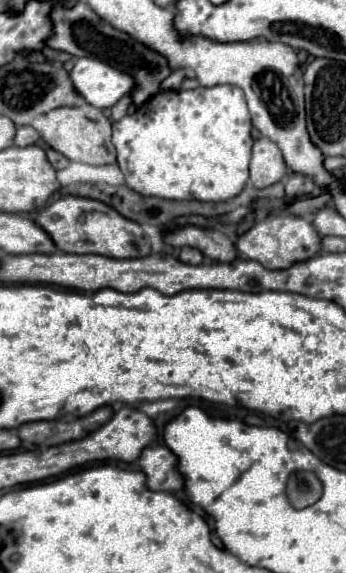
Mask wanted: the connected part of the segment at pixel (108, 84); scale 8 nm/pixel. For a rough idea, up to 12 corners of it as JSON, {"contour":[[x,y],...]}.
{"contour":[[82,57],[70,71],[94,107],[116,105],[136,81],[100,59]]}

